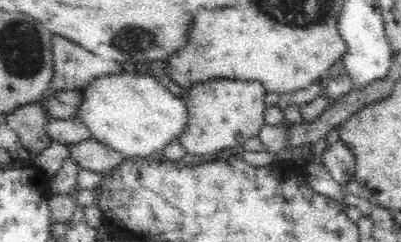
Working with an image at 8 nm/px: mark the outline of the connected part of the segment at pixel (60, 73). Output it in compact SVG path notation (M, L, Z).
M62 36L52 38L52 50L54 51L54 77L48 90L49 94L63 90L86 89L100 77L124 73L119 62L92 54L91 51L84 50L82 46Z

